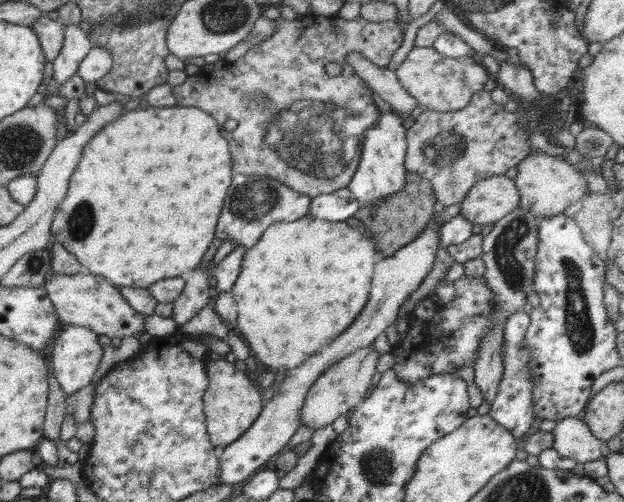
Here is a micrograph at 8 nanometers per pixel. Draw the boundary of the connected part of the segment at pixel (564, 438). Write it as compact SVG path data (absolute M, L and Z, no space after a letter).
M581 417L557 421L552 433L553 447L563 458L585 464L585 462L605 460L608 454L604 442L595 437Z

